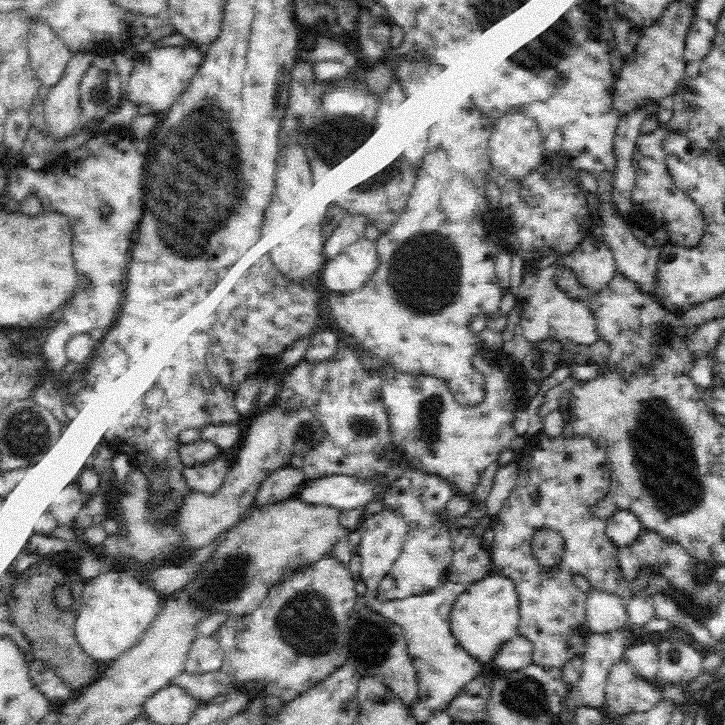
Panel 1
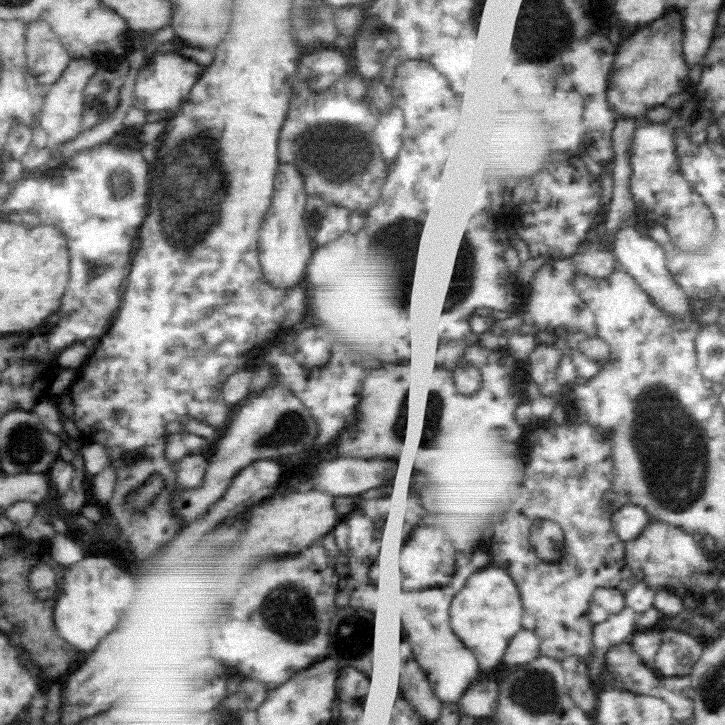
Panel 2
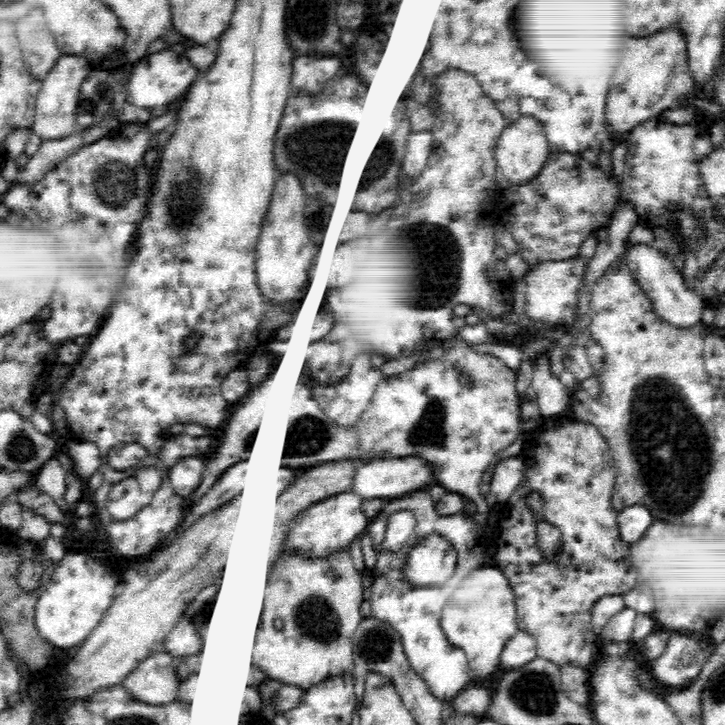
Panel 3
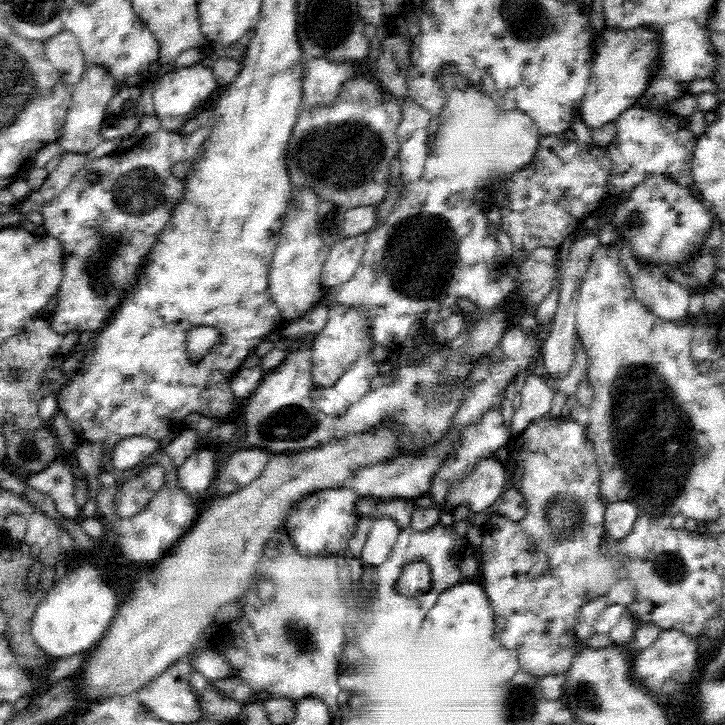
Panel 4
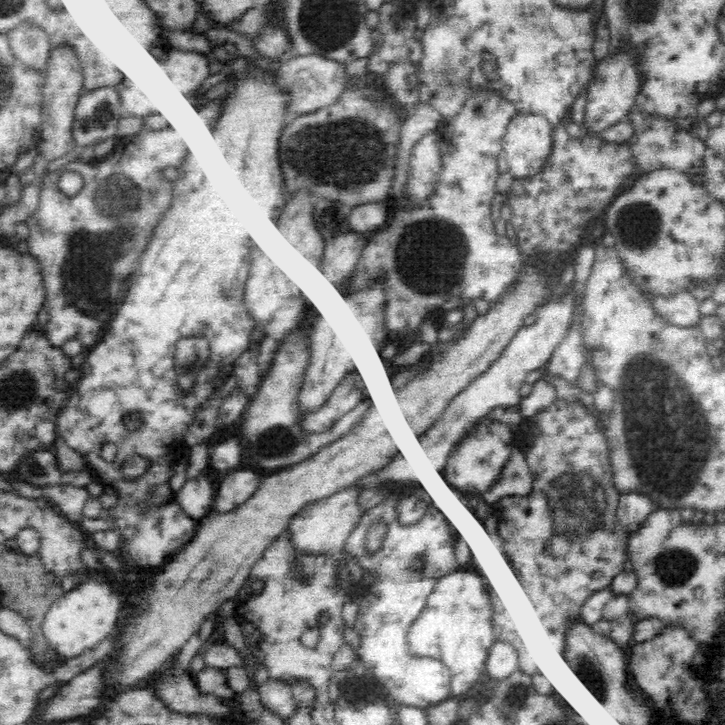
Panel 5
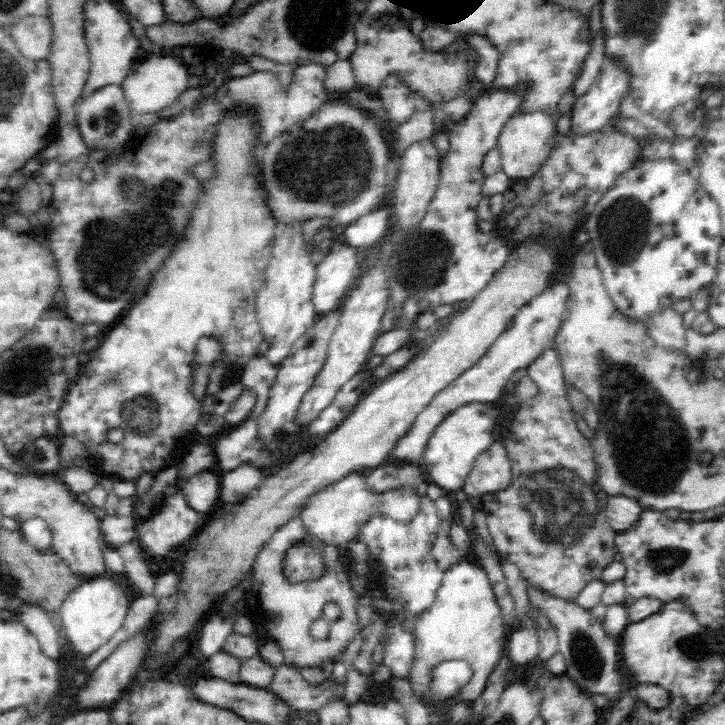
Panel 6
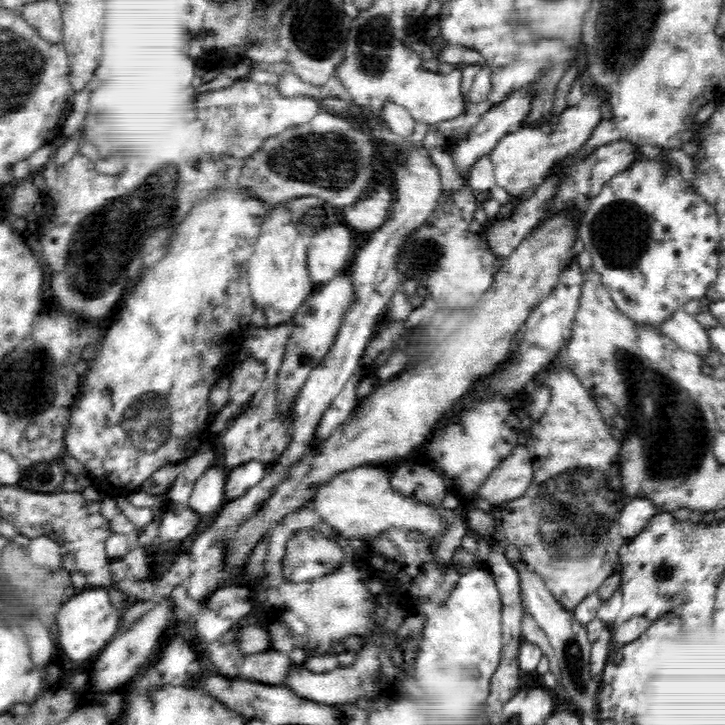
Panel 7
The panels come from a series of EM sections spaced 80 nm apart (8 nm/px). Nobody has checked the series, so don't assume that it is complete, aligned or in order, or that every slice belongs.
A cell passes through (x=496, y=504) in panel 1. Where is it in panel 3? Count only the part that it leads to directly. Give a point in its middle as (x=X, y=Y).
(x=507, y=477)

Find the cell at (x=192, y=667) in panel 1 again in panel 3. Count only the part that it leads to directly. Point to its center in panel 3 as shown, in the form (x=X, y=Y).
(x=182, y=641)

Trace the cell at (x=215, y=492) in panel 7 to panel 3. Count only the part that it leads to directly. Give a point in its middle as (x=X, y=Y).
(x=185, y=474)

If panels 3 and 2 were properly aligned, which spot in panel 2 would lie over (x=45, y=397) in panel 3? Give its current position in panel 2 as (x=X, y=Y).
(x=50, y=399)

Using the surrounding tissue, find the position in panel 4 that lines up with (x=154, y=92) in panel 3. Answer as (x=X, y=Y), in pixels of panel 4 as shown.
(x=179, y=104)

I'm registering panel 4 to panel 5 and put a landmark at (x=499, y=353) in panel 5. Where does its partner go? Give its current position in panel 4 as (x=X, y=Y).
(x=490, y=358)

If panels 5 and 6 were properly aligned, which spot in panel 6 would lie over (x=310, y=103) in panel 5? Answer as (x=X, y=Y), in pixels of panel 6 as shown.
(x=301, y=106)

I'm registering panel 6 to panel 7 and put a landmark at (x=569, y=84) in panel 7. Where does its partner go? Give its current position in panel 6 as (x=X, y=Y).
(x=583, y=66)

